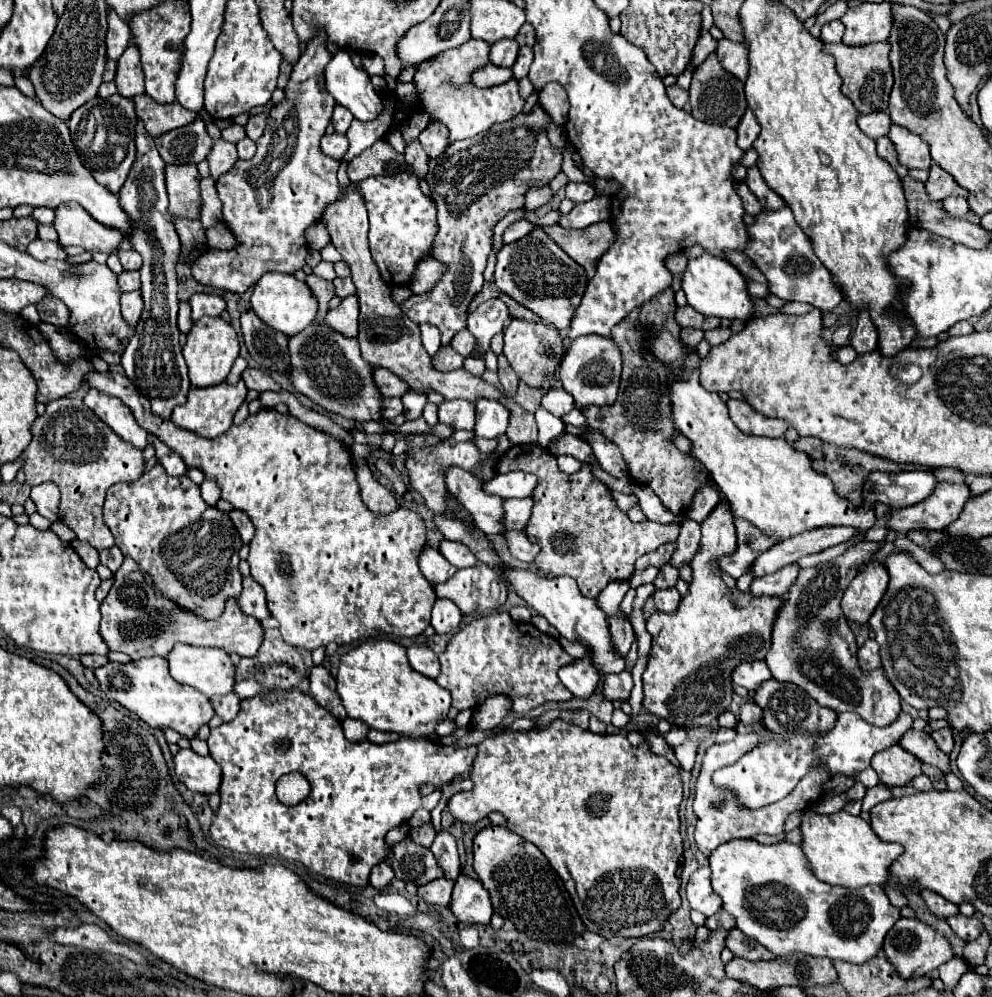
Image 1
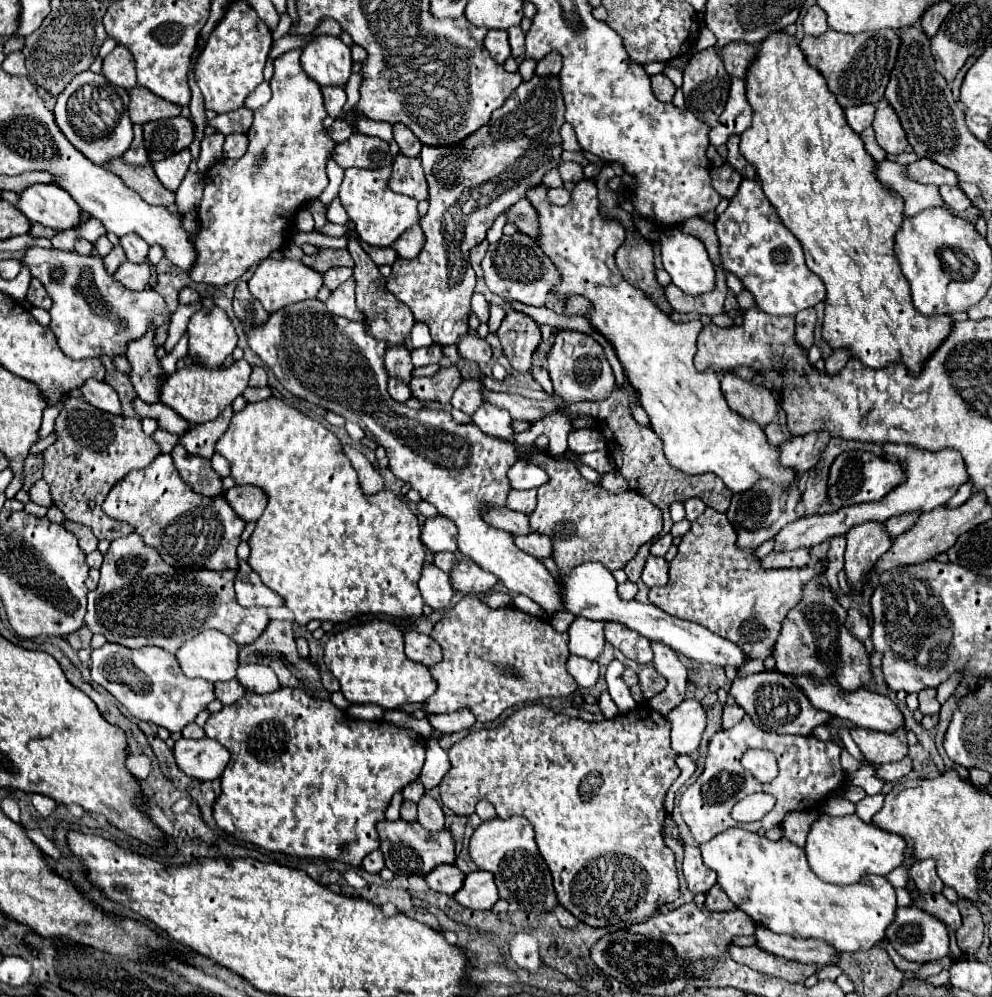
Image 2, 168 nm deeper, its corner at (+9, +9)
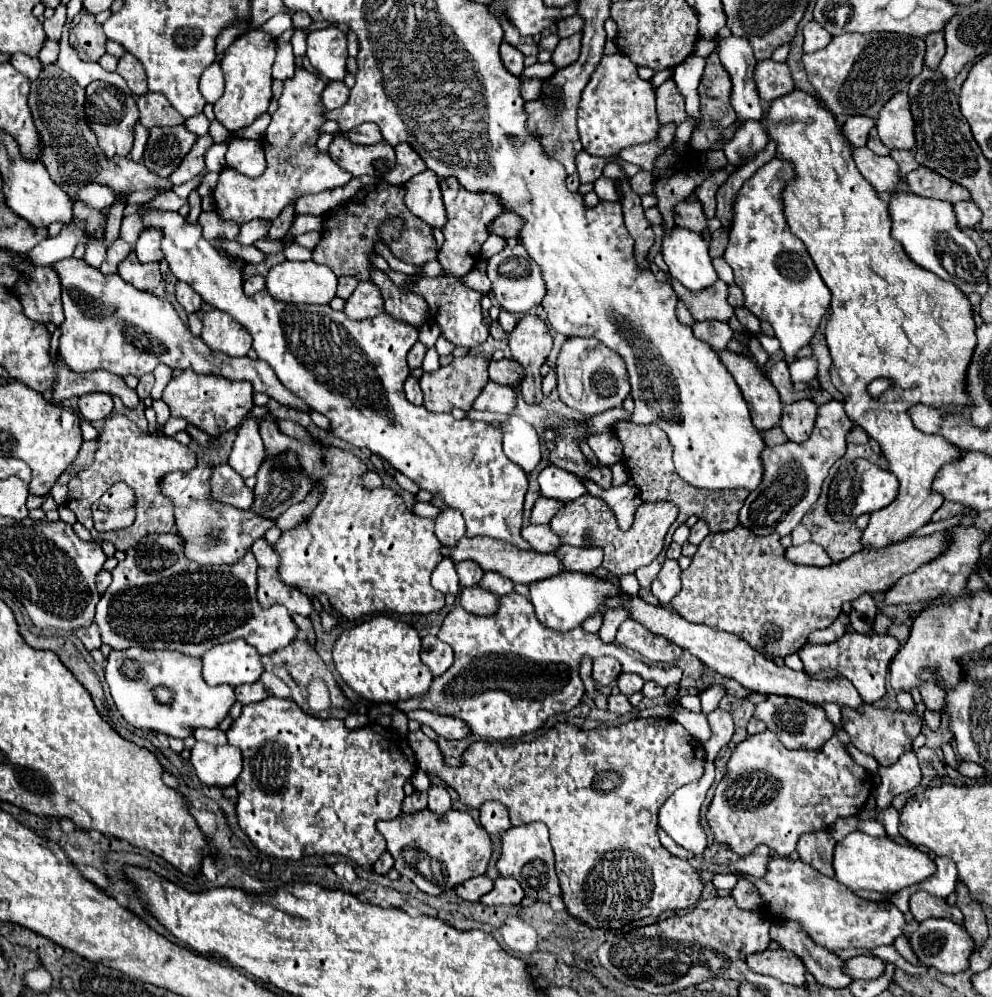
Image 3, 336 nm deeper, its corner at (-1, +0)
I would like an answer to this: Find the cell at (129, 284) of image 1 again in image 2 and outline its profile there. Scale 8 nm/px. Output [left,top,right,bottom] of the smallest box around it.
[103,245,127,275]

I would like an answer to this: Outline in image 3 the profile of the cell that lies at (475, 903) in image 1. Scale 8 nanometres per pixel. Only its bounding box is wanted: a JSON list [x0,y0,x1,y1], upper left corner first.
[479,876,523,906]

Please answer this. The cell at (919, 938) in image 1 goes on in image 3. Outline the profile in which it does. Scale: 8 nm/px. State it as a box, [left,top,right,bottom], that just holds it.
[909,918,975,974]

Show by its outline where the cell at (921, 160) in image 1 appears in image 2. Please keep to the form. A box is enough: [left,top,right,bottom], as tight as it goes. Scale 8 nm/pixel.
[873,99,909,155]

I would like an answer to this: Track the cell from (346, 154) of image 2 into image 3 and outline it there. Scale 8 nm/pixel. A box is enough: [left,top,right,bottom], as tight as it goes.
[329,134,395,179]

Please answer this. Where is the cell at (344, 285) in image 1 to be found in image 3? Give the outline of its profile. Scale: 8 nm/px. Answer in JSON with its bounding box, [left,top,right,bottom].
[337,276,359,300]

